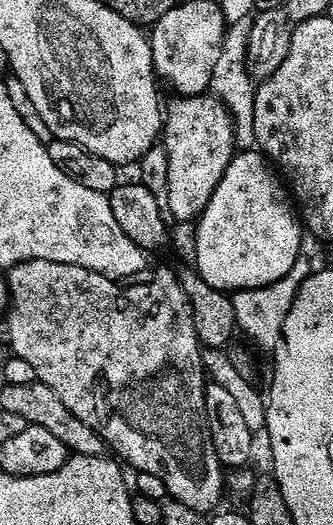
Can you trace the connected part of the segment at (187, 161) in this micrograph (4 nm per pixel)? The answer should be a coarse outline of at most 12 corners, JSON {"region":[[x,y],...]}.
{"region":[[213,94],[164,116],[173,219],[197,221],[236,155]]}

